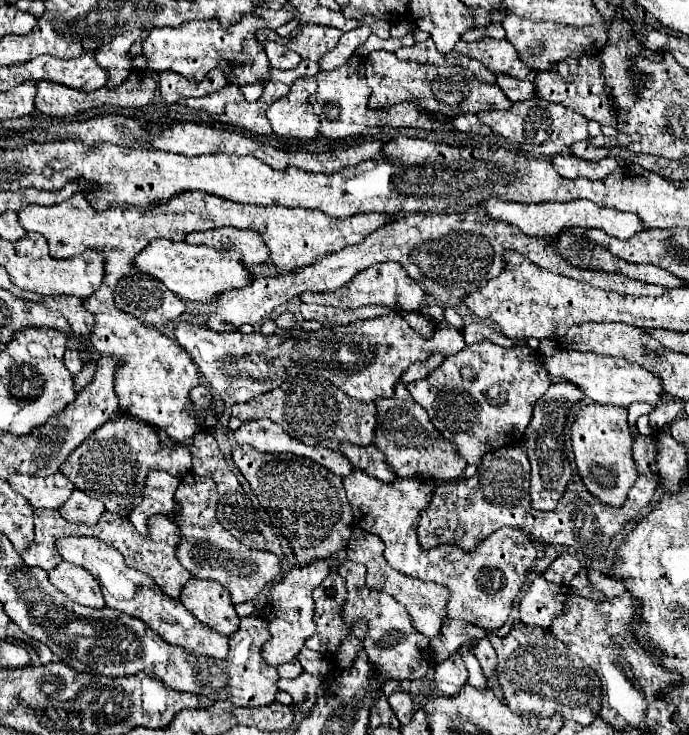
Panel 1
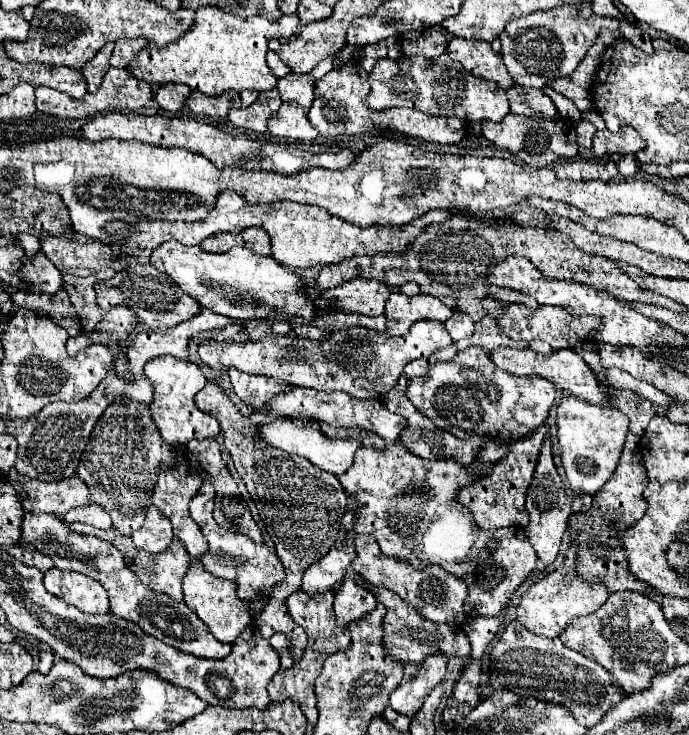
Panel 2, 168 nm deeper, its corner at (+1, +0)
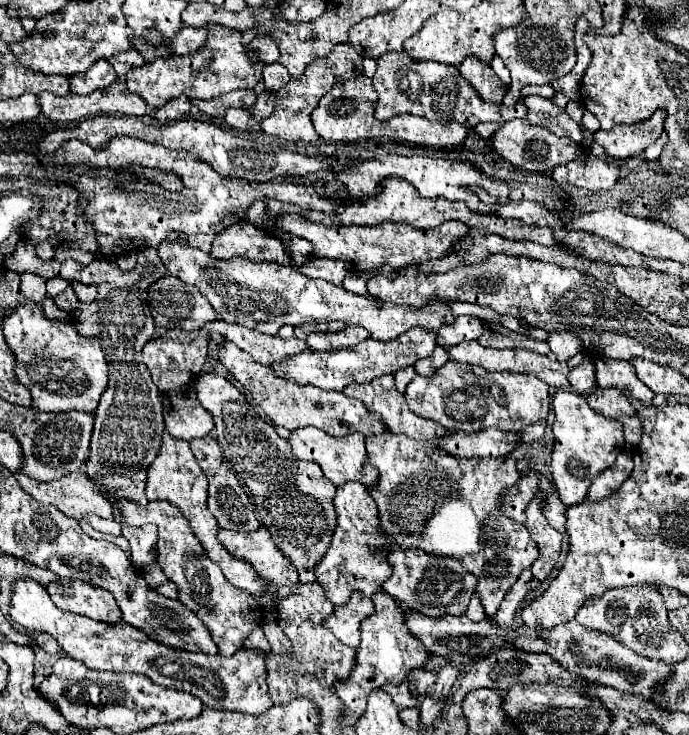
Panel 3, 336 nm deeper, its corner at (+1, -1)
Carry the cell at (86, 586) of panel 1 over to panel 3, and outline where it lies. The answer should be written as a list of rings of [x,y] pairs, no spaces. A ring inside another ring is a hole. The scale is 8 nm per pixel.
[[[55,579],[47,585],[47,591],[57,607],[69,613],[79,613],[95,621],[117,623],[121,611],[109,591],[93,587],[79,579]]]

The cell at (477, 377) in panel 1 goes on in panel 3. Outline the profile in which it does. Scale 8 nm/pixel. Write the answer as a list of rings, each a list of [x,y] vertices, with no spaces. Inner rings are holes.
[[[449,359],[437,375],[419,377],[415,375],[407,385],[407,403],[413,413],[427,417],[447,427],[449,431],[475,433],[487,427],[501,431],[521,431],[523,427],[547,419],[549,415],[549,385],[533,375],[521,373],[491,373],[471,363],[459,363]]]

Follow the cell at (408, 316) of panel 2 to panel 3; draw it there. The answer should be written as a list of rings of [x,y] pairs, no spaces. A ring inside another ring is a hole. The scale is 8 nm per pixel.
[[[167,241],[157,247],[157,253],[169,275],[179,277],[183,283],[191,281],[223,321],[243,325],[267,335],[277,335],[281,325],[343,321],[347,325],[363,325],[367,331],[371,331],[375,341],[387,343],[405,333],[409,327],[425,327],[429,331],[437,331],[441,325],[453,323],[455,319],[451,309],[443,303],[421,309],[393,303],[383,303],[377,307],[367,297],[345,291],[343,287],[323,279],[311,279],[291,265],[279,265],[273,261],[249,261],[245,257],[223,261],[213,259],[201,249]]]

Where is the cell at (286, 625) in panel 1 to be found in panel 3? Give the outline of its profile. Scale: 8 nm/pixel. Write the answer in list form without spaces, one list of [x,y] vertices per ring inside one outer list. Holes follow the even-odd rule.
[[[347,481],[339,485],[335,493],[335,509],[339,523],[333,533],[331,547],[315,567],[315,577],[325,591],[325,597],[333,605],[341,605],[349,601],[349,595],[355,589],[363,591],[369,597],[381,589],[381,583],[389,577],[389,565],[385,563],[385,559],[381,559],[381,551],[391,549],[391,543],[389,539],[385,539],[385,535],[381,535],[377,505],[367,489],[361,487],[361,483]]]

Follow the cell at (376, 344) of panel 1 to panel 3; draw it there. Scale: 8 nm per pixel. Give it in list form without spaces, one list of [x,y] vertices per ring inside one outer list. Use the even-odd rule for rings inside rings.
[[[411,327],[407,333],[403,333],[397,339],[391,339],[389,343],[377,343],[373,339],[367,339],[365,343],[359,343],[351,349],[325,351],[325,353],[303,351],[303,353],[287,357],[283,361],[275,361],[269,367],[281,379],[289,379],[299,385],[315,385],[325,391],[343,391],[351,383],[371,383],[373,379],[377,379],[381,375],[393,375],[399,369],[413,365],[417,359],[429,357],[435,347],[437,347],[435,331],[429,331],[423,327]]]

